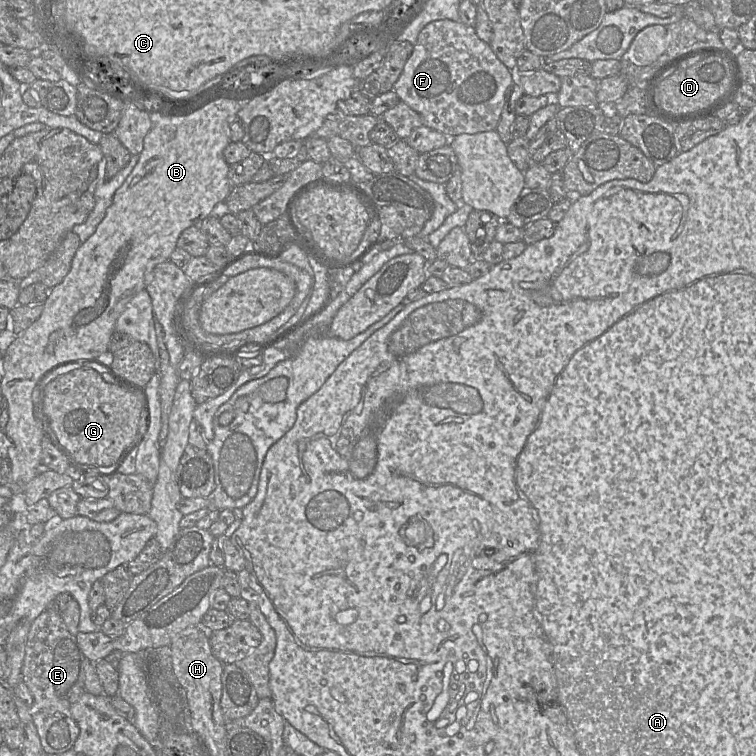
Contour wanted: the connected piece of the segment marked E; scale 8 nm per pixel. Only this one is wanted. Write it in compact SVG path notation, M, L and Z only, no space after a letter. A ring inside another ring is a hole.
M46 609L31 624L22 665L22 682L33 697L29 711L44 752L60 755L77 740L80 730L70 707L85 691L84 678L85 656L76 636L68 631L61 614Z

